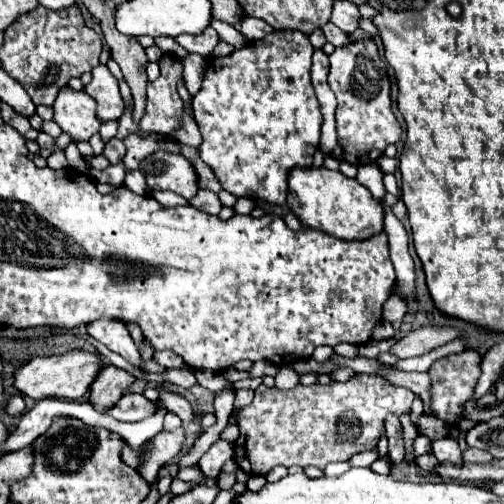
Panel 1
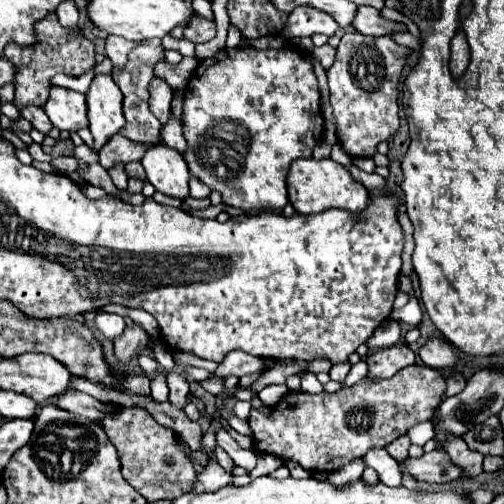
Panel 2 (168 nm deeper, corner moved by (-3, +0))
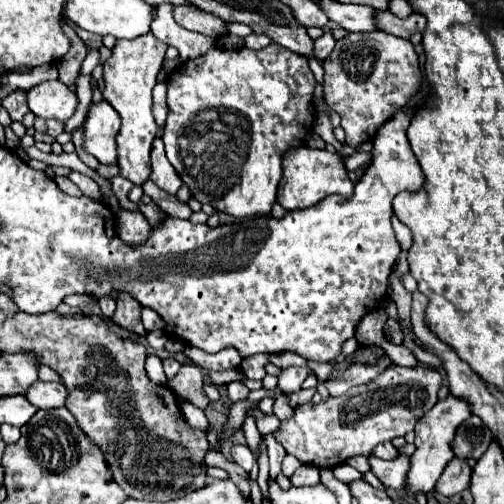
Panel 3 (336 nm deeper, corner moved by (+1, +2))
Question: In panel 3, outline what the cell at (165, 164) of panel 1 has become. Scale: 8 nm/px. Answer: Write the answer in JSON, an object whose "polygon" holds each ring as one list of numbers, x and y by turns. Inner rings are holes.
{"polygon":[[154,139,154,143,152,143,152,175,150,175,150,179,162,191,166,191,170,195,176,195,176,191,182,187,182,181,176,175,176,169,166,159,162,139]]}

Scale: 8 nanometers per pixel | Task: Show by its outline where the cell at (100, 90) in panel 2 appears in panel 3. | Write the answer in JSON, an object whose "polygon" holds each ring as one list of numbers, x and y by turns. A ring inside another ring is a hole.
{"polygon":[[108,101,90,107,84,123,84,147,102,165,116,165,116,135,120,129,120,115]]}

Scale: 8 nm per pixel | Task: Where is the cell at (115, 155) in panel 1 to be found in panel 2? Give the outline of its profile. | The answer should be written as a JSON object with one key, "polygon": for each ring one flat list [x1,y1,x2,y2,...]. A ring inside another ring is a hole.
{"polygon":[[118,163,114,167,108,169,110,177,112,177,112,183,118,187,118,189,126,189,126,181,128,181,128,175,124,171,124,163]]}

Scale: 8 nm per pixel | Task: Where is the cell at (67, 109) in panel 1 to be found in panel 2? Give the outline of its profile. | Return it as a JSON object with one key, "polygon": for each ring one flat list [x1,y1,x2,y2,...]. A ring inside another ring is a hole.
{"polygon":[[52,87,44,111,56,129,66,129,72,133,88,127,88,105,82,93,64,87]]}

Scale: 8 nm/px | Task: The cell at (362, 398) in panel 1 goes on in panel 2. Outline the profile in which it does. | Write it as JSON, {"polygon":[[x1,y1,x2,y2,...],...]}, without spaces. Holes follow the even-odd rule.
{"polygon":[[410,365,400,369,390,379,360,379,352,387,336,393,286,393,280,403,266,407,268,411,252,409,248,423,254,435,254,451,270,453,278,459,298,461,304,469,334,471,362,457,374,447,386,447,404,435,416,423,432,417,446,391,444,377,426,365]]}

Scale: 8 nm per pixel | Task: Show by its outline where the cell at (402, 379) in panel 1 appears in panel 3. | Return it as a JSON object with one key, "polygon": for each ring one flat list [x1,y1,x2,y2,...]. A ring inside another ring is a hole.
{"polygon":[[454,457,454,459,446,465,446,469,444,469,444,473,440,475,440,479,436,481,436,487,434,487,434,489,436,489,440,495,444,495,444,497,452,497,452,495,468,489,468,485,470,485,470,475,472,475,472,469,468,467,468,463,466,463,464,459]]}

